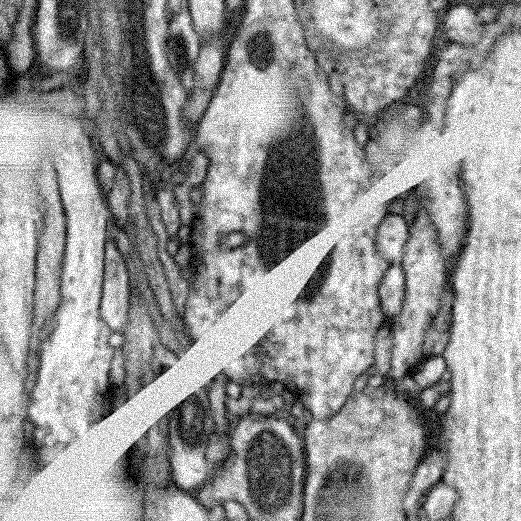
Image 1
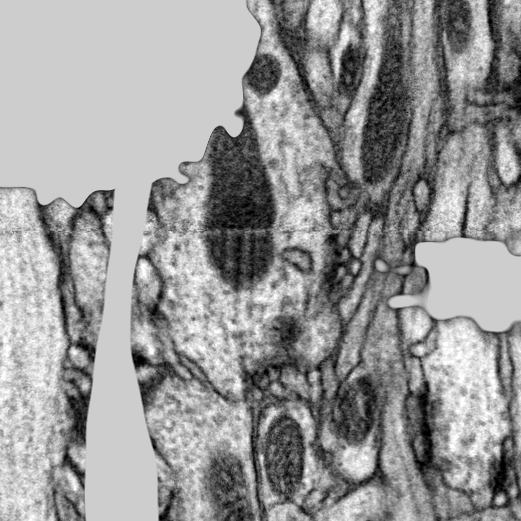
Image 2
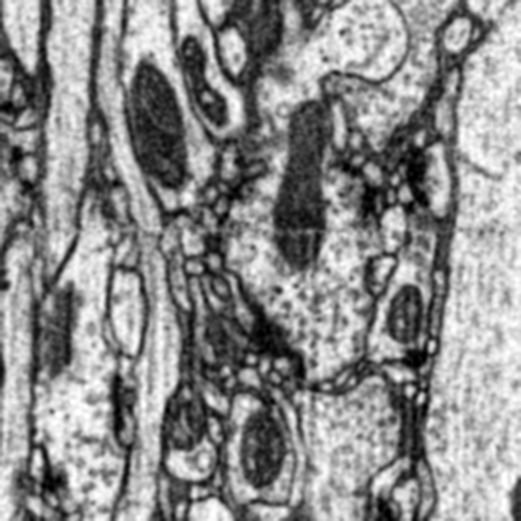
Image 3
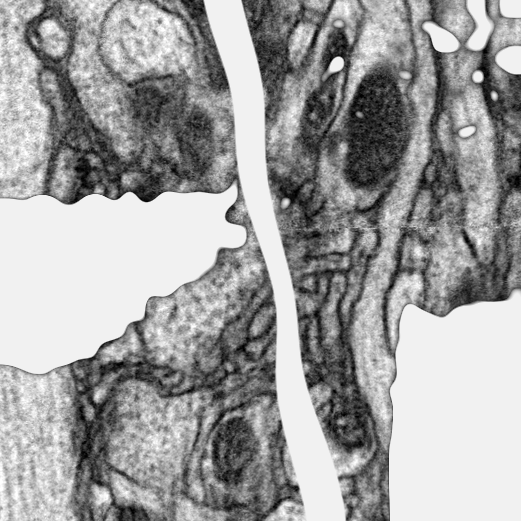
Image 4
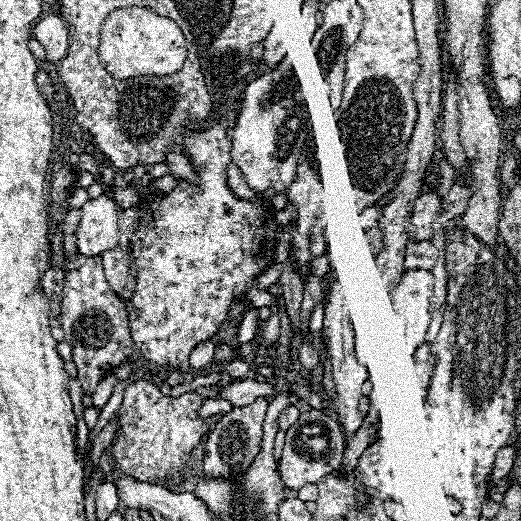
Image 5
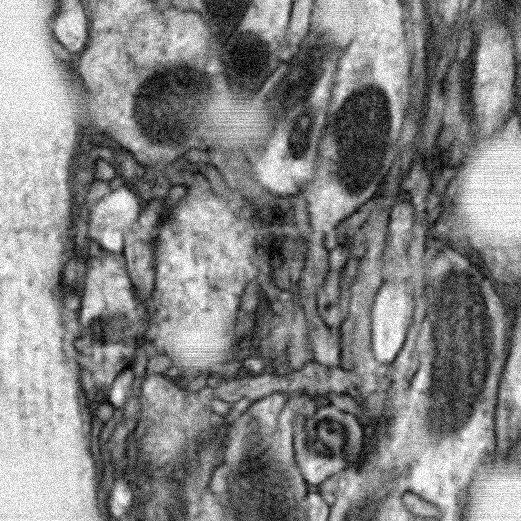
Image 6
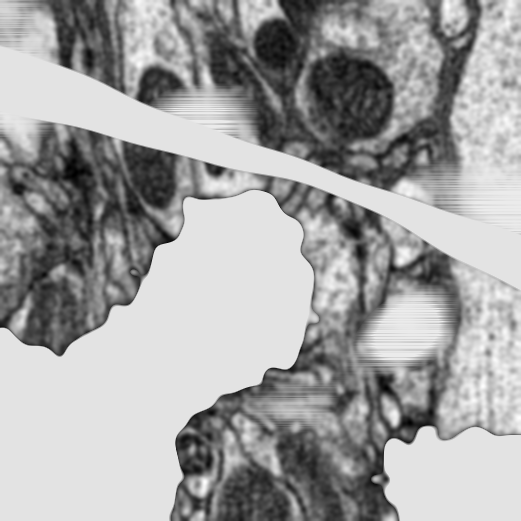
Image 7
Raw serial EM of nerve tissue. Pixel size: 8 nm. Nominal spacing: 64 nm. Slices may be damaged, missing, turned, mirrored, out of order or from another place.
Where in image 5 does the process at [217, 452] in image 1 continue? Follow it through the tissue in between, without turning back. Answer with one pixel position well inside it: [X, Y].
[290, 414]

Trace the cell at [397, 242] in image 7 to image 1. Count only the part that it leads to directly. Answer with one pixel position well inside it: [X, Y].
[392, 234]

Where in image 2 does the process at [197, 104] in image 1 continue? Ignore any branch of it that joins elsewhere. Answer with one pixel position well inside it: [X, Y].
[317, 71]

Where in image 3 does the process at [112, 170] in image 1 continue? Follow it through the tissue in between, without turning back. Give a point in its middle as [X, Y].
[118, 201]

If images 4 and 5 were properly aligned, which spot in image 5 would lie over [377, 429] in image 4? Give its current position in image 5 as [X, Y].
[342, 437]

